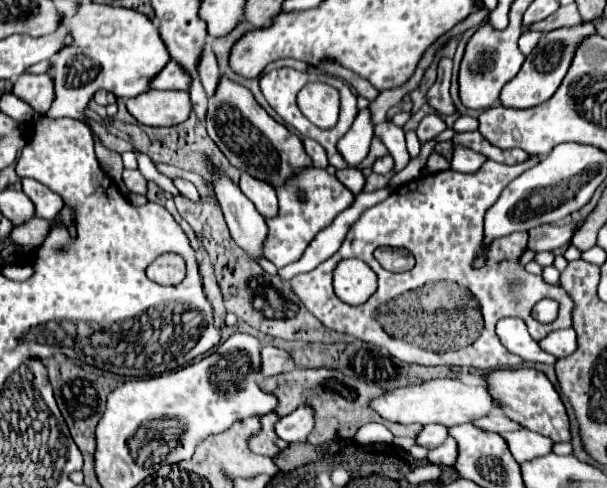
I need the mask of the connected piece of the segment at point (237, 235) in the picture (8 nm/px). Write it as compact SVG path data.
M217 175L213 177L213 181L231 237L247 255L251 255L253 259L261 259L263 241L267 239L265 219L255 211L253 203L241 193L241 189L235 183L231 183L229 177Z

